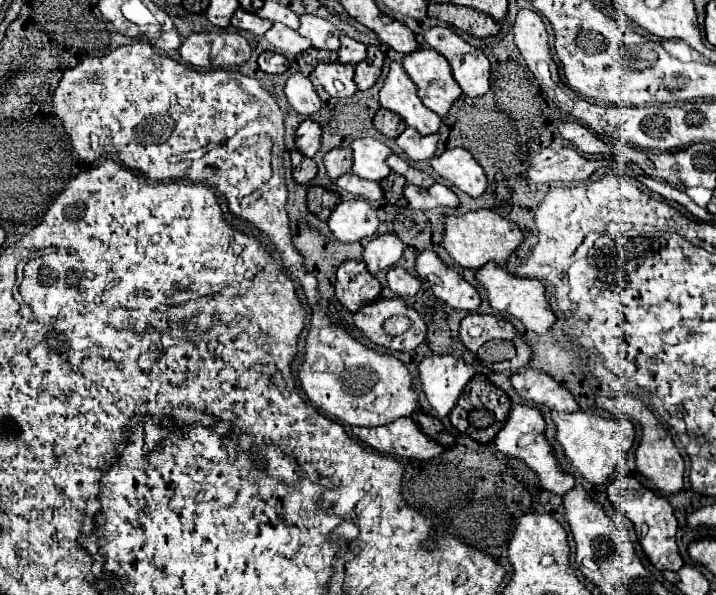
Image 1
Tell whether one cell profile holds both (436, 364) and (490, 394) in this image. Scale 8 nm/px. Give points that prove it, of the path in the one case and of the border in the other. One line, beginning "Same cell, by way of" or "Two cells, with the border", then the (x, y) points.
Two cells, with the border (449, 416), (453, 407), (458, 403), (463, 389), (469, 381), (472, 381), (476, 374)

